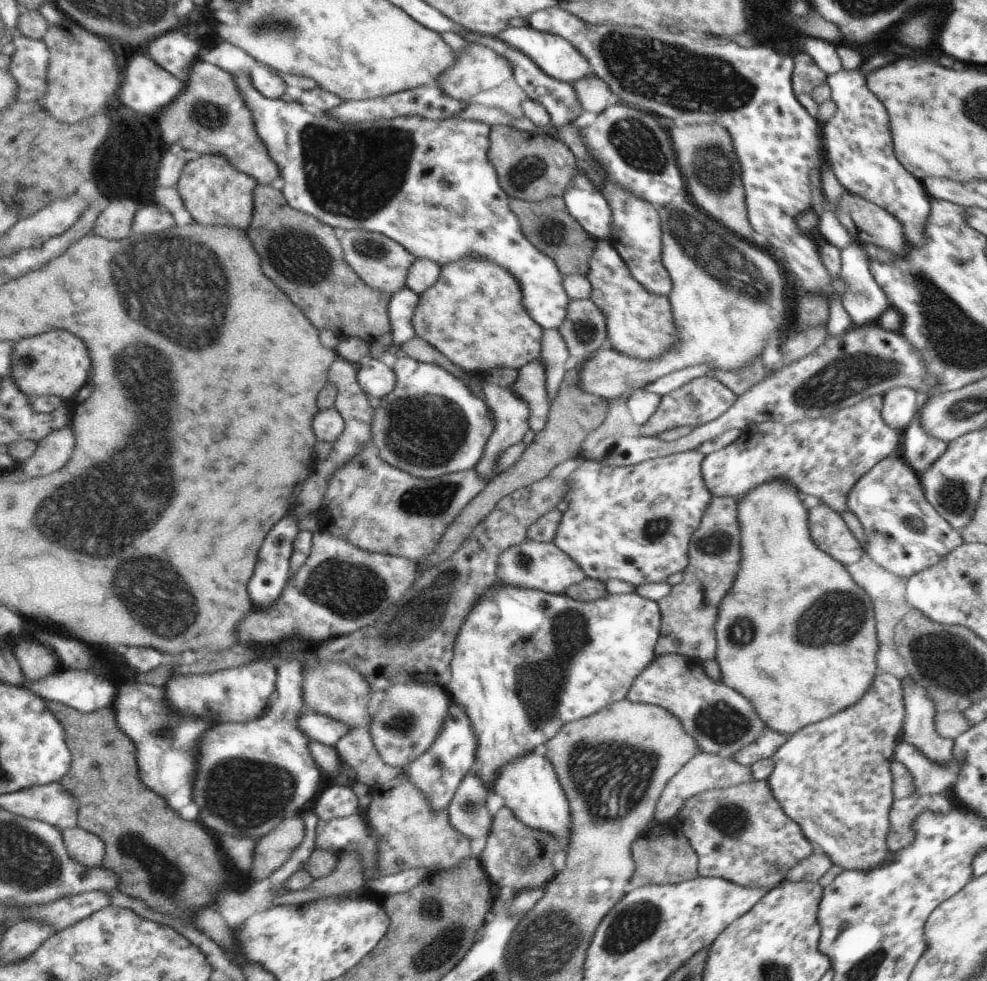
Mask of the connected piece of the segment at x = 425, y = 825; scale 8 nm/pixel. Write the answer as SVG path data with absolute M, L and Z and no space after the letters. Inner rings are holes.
M406 774L371 792L371 802L363 815L379 837L377 850L382 875L420 866L425 866L430 873L440 872L464 864L472 857L470 840L452 826L448 810L436 811L429 796L419 791Z

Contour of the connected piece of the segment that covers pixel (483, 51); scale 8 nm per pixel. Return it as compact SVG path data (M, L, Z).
M471 42L467 47L463 47L463 50L456 53L454 63L439 74L436 80L437 85L435 85L450 98L459 101L470 100L472 96L476 96L479 92L494 88L500 82L506 82L508 78L513 77L513 70L508 59L500 56L488 46Z

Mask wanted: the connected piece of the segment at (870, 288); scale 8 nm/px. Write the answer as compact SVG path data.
M856 243L841 252L840 274L847 284L842 302L854 327L876 324L881 314L891 307L868 269L870 263L866 252Z

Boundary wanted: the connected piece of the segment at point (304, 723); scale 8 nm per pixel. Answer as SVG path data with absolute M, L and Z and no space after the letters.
M312 714L312 716L304 716L300 719L301 727L308 732L308 736L315 741L320 741L336 746L336 742L346 734L350 734L353 730L351 724L338 720L327 714Z

